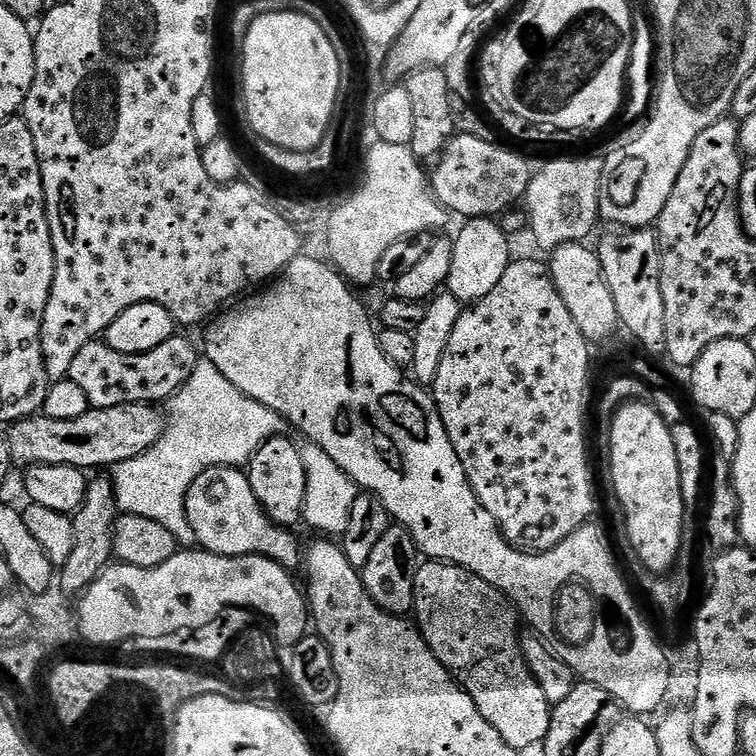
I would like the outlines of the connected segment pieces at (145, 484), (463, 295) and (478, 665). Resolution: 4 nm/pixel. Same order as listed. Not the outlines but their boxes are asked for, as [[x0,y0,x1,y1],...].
[[110,358,285,549],[446,218,514,306],[414,560,553,750]]

